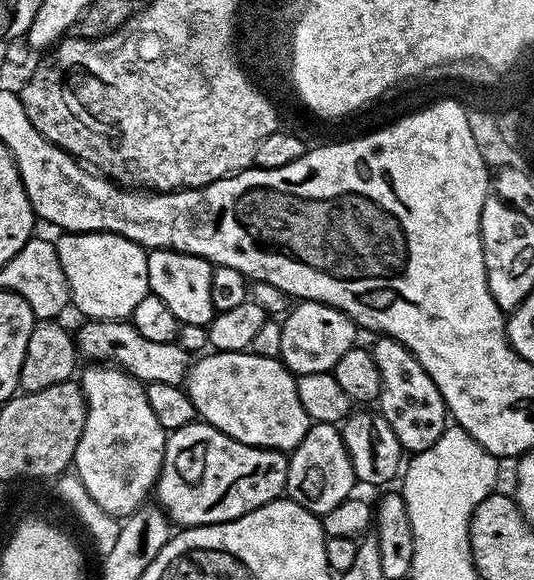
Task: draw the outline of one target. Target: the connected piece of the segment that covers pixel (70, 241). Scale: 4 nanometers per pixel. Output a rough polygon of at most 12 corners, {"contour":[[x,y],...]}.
{"contour":[[108,231],[55,243],[71,303],[126,320],[150,292],[148,252]]}

